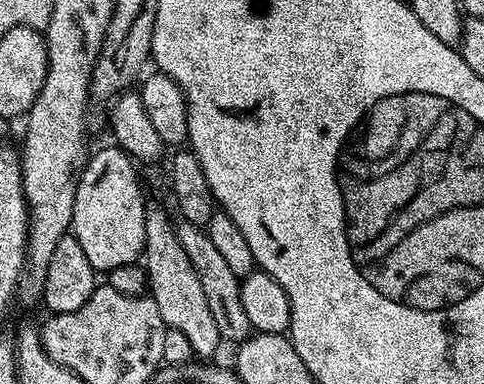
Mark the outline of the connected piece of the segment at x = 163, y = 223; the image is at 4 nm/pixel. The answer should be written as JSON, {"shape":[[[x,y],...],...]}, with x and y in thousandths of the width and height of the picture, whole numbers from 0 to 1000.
{"shape":[[[308,531],[300,542],[302,622],[293,680],[306,719],[304,760],[326,789],[326,810],[335,820],[341,846],[351,857],[376,862],[384,883],[393,883],[399,922],[413,935],[438,935],[446,906],[459,898],[450,849],[442,841],[440,818],[426,789],[424,760],[415,729],[401,706],[399,685],[386,672],[376,633],[368,628],[364,586],[353,576],[345,549]]]}

